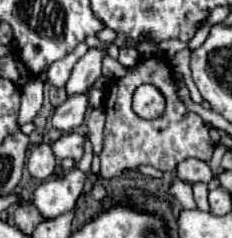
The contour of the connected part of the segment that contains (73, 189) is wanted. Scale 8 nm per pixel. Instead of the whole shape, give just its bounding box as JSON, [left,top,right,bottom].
[32,169,86,219]

